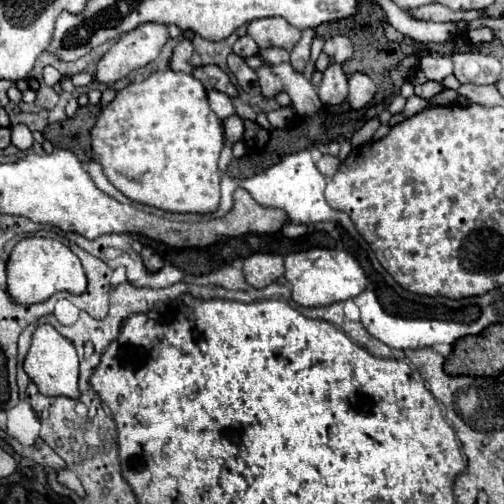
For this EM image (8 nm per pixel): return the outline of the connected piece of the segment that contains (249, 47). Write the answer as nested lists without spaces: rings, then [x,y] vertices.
[[[243,36],[243,38],[239,38],[239,40],[235,42],[233,52],[235,52],[237,56],[241,56],[241,58],[249,58],[249,56],[259,54],[259,46],[255,44],[255,40],[253,40],[251,36]]]

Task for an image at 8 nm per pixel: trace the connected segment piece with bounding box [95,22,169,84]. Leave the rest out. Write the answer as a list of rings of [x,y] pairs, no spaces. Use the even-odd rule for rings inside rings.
[[[147,22],[135,30],[123,34],[95,64],[95,80],[113,84],[135,68],[143,68],[153,62],[169,38],[165,24]]]

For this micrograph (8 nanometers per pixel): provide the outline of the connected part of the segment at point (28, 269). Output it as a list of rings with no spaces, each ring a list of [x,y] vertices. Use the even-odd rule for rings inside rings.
[[[23,238],[13,246],[7,260],[7,294],[15,304],[39,304],[61,290],[83,294],[85,288],[87,278],[81,262],[63,242],[51,238]]]

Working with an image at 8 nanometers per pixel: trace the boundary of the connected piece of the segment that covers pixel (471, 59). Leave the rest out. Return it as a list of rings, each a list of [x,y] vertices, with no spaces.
[[[483,52],[453,54],[453,74],[461,84],[495,84],[499,80],[501,62]]]

